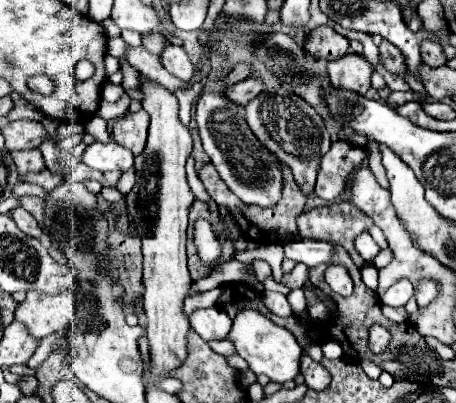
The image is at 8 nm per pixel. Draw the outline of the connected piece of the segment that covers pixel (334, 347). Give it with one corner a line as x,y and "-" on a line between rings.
336,340
324,342
324,344
322,344
322,352
324,352
326,358
342,358
342,354
344,354
340,342
336,342

